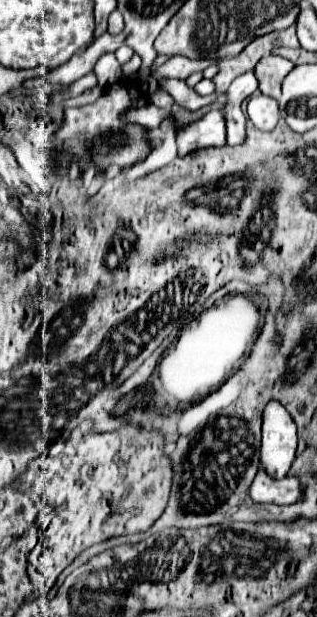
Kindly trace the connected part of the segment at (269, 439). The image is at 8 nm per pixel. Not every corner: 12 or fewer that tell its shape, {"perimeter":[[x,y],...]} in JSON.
{"perimeter":[[282,403],[262,415],[260,463],[284,479],[296,455],[296,423]]}

